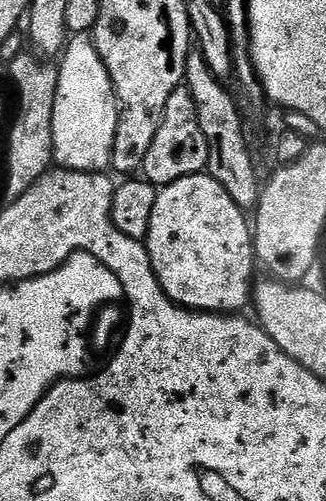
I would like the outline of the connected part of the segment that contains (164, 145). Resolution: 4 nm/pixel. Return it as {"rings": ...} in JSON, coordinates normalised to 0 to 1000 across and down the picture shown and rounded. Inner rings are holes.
{"rings":[[[552,172],[528,180],[515,212],[503,212],[503,236],[491,259],[479,259],[479,277],[442,315],[433,349],[475,371],[506,371],[567,351],[604,351],[635,341],[638,275],[613,259],[613,234],[601,230],[601,204],[580,176]]]}

